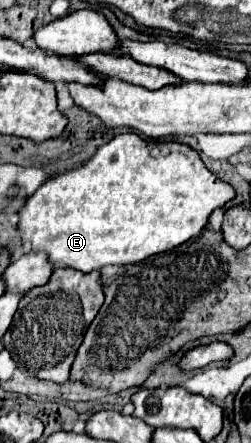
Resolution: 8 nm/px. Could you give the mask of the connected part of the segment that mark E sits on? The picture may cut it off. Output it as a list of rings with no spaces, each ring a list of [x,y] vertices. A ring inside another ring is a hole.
[[[125,132],[125,134],[119,134],[115,136],[109,144],[101,146],[95,156],[85,162],[83,166],[79,168],[73,168],[69,172],[63,172],[63,174],[57,174],[55,178],[49,178],[45,184],[41,184],[37,188],[35,194],[27,196],[23,208],[19,210],[19,224],[17,224],[17,232],[21,236],[23,242],[29,242],[31,244],[31,250],[33,252],[47,252],[49,254],[49,260],[53,266],[67,266],[67,268],[75,268],[75,270],[81,270],[81,272],[91,272],[91,270],[99,270],[107,264],[117,264],[117,266],[123,266],[123,264],[135,264],[135,262],[143,262],[145,258],[153,256],[153,254],[159,254],[159,252],[167,252],[183,242],[187,242],[189,238],[197,236],[201,232],[201,228],[207,224],[209,220],[209,214],[215,210],[215,208],[221,208],[227,200],[231,200],[235,196],[235,190],[219,180],[211,170],[207,170],[207,166],[203,164],[201,156],[197,150],[193,150],[191,146],[187,144],[179,144],[179,142],[149,142],[149,140],[143,140],[141,136],[133,134],[133,132]]]

